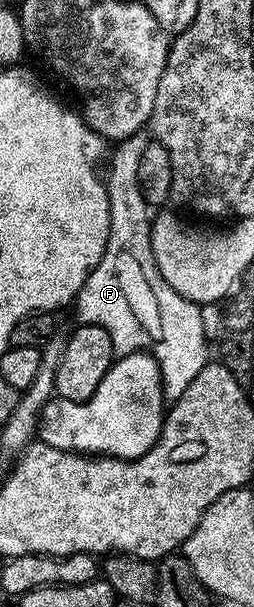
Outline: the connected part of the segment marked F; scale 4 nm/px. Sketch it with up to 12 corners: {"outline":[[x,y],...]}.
{"outline":[[147,132],[115,142],[108,246],[81,325],[147,351],[164,395],[209,364],[200,306],[162,275],[138,187]]}

